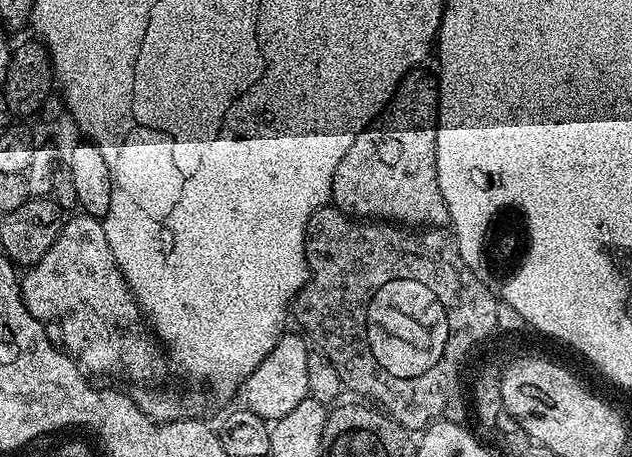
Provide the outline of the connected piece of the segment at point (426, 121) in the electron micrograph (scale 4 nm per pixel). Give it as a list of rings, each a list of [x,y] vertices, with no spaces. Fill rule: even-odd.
[[[419,67],[402,78],[402,82],[396,87],[394,98],[389,105],[383,109],[379,117],[375,117],[370,125],[360,135],[356,135],[356,143],[348,147],[344,159],[340,159],[336,167],[336,175],[332,175],[332,191],[330,199],[334,208],[342,213],[349,213],[355,219],[373,219],[378,223],[393,223],[399,227],[417,227],[419,230],[439,229],[444,227],[444,223],[450,221],[448,215],[448,203],[444,203],[444,195],[440,195],[440,183],[438,182],[438,172],[436,171],[436,135],[438,134],[438,82],[433,72],[425,73],[425,68]]]

